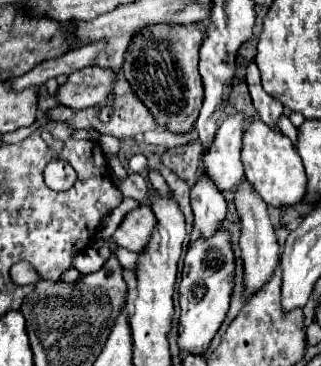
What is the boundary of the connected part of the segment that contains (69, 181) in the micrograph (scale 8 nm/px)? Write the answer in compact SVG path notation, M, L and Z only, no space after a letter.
M52 161L44 169L44 181L50 189L54 191L64 191L70 189L76 181L76 171L72 169L70 163L64 161Z

